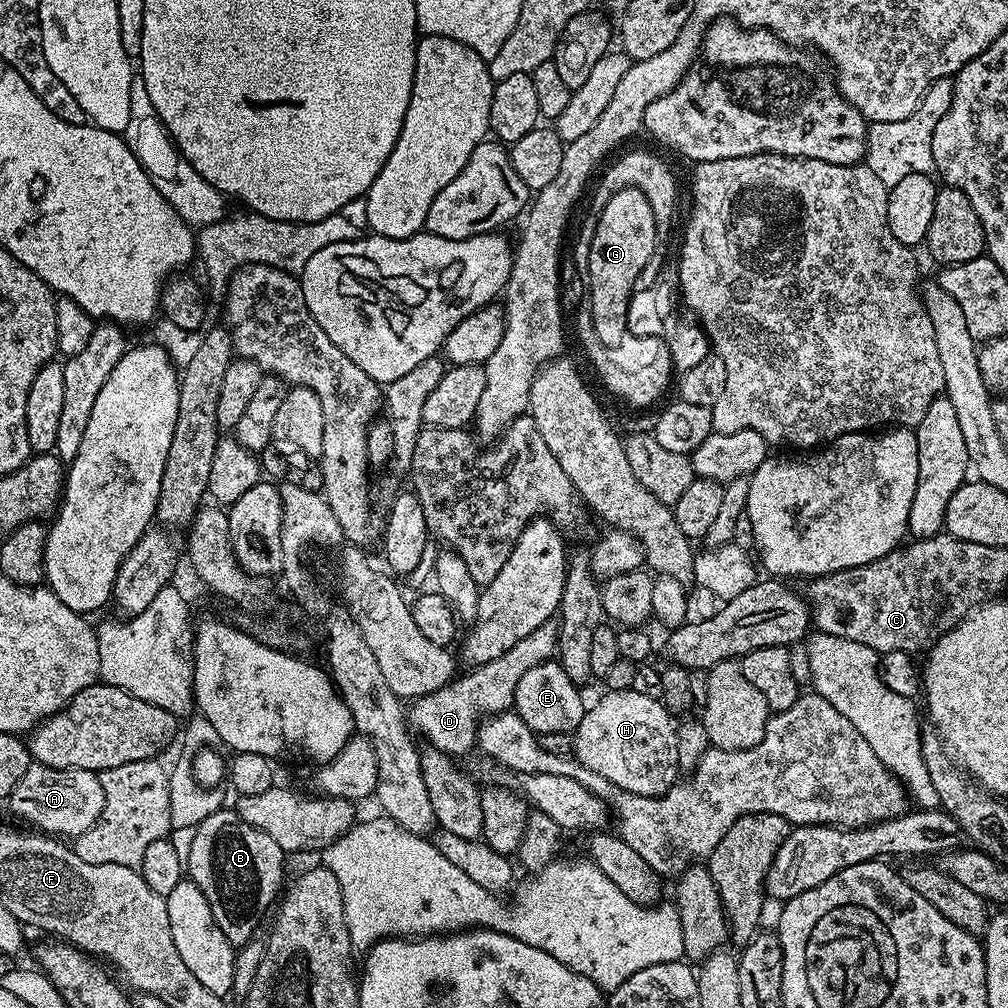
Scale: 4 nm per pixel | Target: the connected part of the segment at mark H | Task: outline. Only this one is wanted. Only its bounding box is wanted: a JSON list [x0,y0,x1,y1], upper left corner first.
[572,690,678,796]

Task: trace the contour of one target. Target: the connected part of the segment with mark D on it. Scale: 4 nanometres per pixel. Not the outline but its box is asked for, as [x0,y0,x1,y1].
[406,619,560,757]

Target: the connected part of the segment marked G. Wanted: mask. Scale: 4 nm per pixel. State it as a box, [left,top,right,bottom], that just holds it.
[586,188,656,344]

